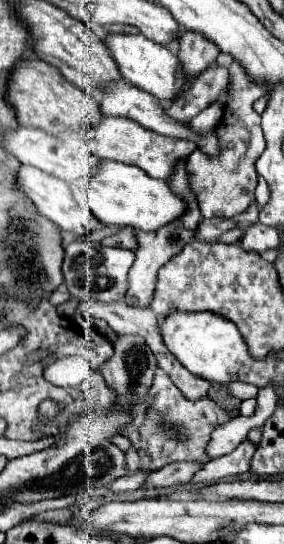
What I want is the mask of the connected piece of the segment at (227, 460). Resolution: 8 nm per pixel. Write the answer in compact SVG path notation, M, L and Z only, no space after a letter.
M244 439L234 449L234 453L228 453L224 457L210 461L202 471L198 471L198 475L194 475L192 481L214 483L214 481L220 481L224 477L234 477L234 475L246 473L246 471L250 471L250 461L252 461L254 451L256 451L256 445L250 443L250 439Z

